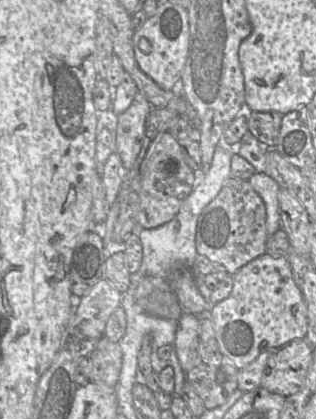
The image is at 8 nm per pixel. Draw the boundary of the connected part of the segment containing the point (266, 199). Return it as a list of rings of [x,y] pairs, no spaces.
[[[264,173],[253,174],[248,182],[265,204],[267,233],[268,236],[272,236],[281,228],[280,207],[278,201],[280,187],[273,178]]]

